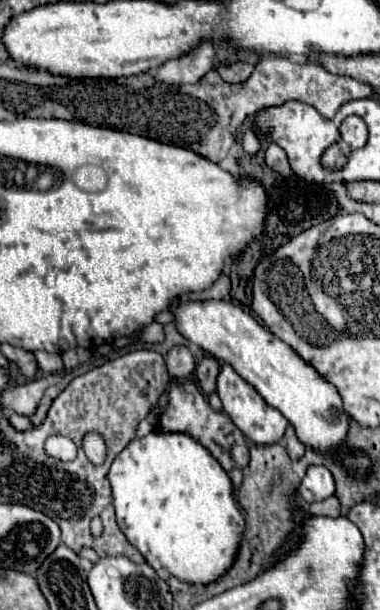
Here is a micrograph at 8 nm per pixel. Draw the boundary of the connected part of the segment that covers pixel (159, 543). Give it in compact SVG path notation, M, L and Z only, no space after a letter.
M159 429L141 439L133 439L115 457L109 471L109 481L121 531L155 571L163 567L169 575L183 583L209 585L233 567L243 539L245 515L229 473L197 439L187 433L167 433Z

